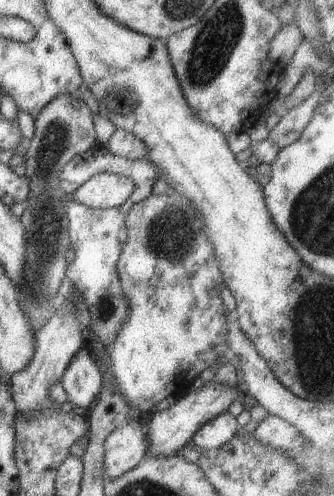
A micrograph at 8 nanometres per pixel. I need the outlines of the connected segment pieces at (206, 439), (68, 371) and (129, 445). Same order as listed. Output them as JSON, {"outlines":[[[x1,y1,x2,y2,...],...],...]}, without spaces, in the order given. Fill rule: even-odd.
{"outlines":[[[230,413,218,414,215,418,208,420,190,440,192,445,199,452,209,449,218,449,226,443,239,429,236,418]],[[83,342,83,346,71,357,60,378,67,401,75,404,75,407,87,408,98,395,102,380,102,373,91,358,91,350]],[[135,417,114,428,104,442,104,480,115,478,148,454,148,440,144,419]]]}

